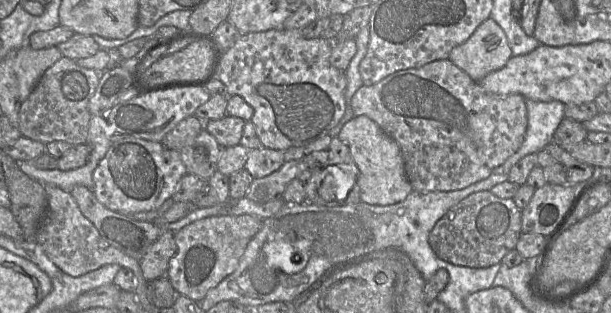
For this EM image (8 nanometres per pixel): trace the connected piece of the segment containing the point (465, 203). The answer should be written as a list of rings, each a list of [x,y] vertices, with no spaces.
[[[479,191],[470,194],[458,204],[453,206],[441,219],[439,219],[428,236],[428,242],[438,258],[458,266],[472,268],[487,268],[501,263],[503,257],[515,249],[522,234],[522,210],[513,199],[503,199],[490,191]]]

